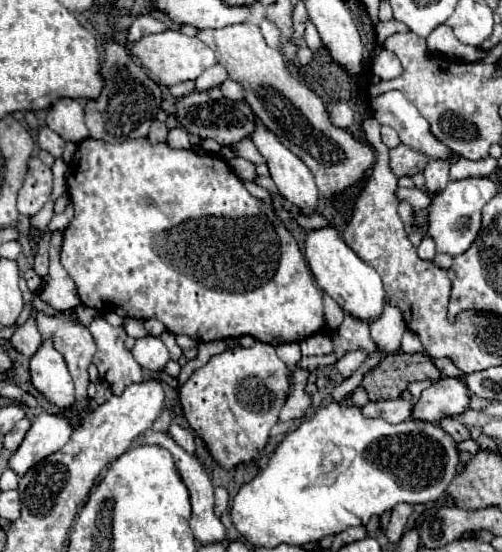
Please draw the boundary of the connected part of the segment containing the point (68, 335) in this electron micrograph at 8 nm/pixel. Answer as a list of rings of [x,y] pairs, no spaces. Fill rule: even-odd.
[[[69,310],[69,312],[59,312],[57,316],[49,318],[45,316],[43,312],[37,314],[37,326],[39,326],[39,332],[43,338],[51,338],[55,342],[55,348],[63,354],[67,366],[69,366],[69,374],[73,376],[73,382],[75,382],[75,396],[77,396],[77,402],[73,404],[75,410],[87,410],[89,404],[87,404],[87,386],[89,386],[89,376],[87,376],[87,368],[91,364],[91,358],[95,354],[95,342],[93,342],[93,336],[89,334],[89,330],[85,326],[81,326],[77,320],[75,320],[75,314]]]

